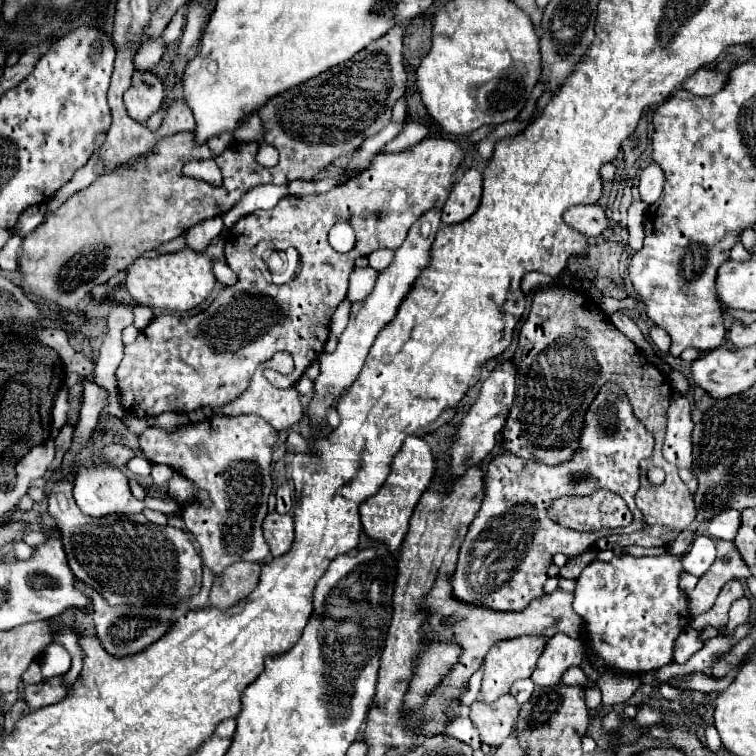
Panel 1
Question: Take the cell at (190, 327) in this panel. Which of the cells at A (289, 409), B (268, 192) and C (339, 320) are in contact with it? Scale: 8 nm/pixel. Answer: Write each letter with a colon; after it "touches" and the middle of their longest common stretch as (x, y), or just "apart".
A: touches (237, 396)
B: touches (258, 210)
C: touches (332, 314)

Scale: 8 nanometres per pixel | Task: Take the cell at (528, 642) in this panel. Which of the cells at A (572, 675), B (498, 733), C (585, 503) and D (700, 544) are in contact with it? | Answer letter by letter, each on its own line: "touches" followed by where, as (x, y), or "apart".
A: apart
B: touches (493, 700)
C: apart
D: apart

